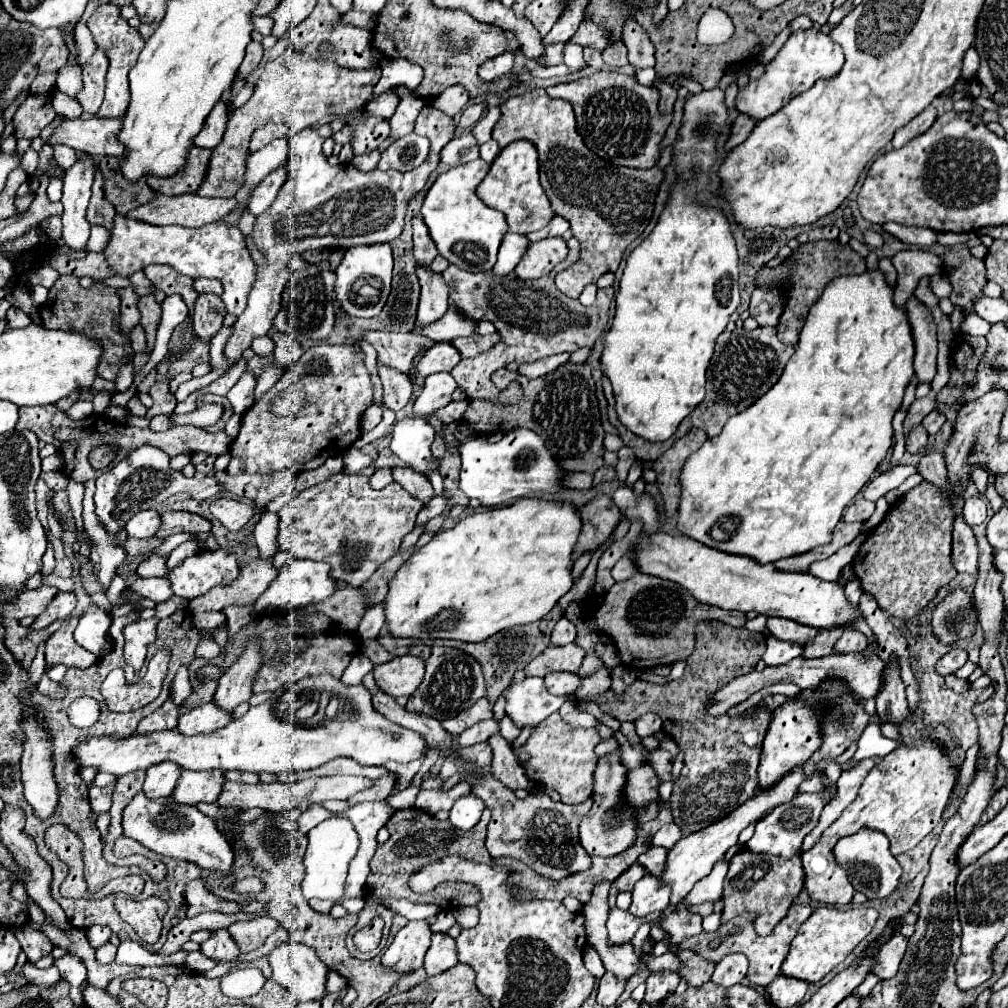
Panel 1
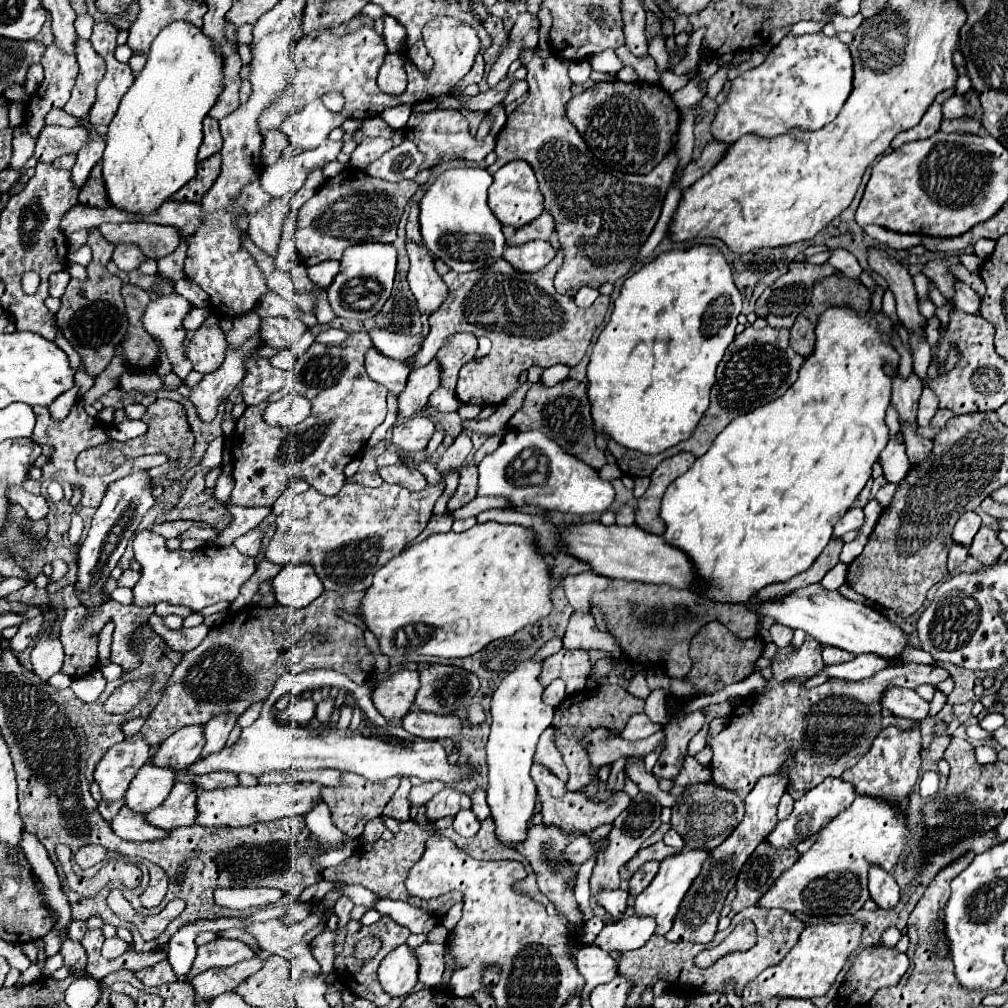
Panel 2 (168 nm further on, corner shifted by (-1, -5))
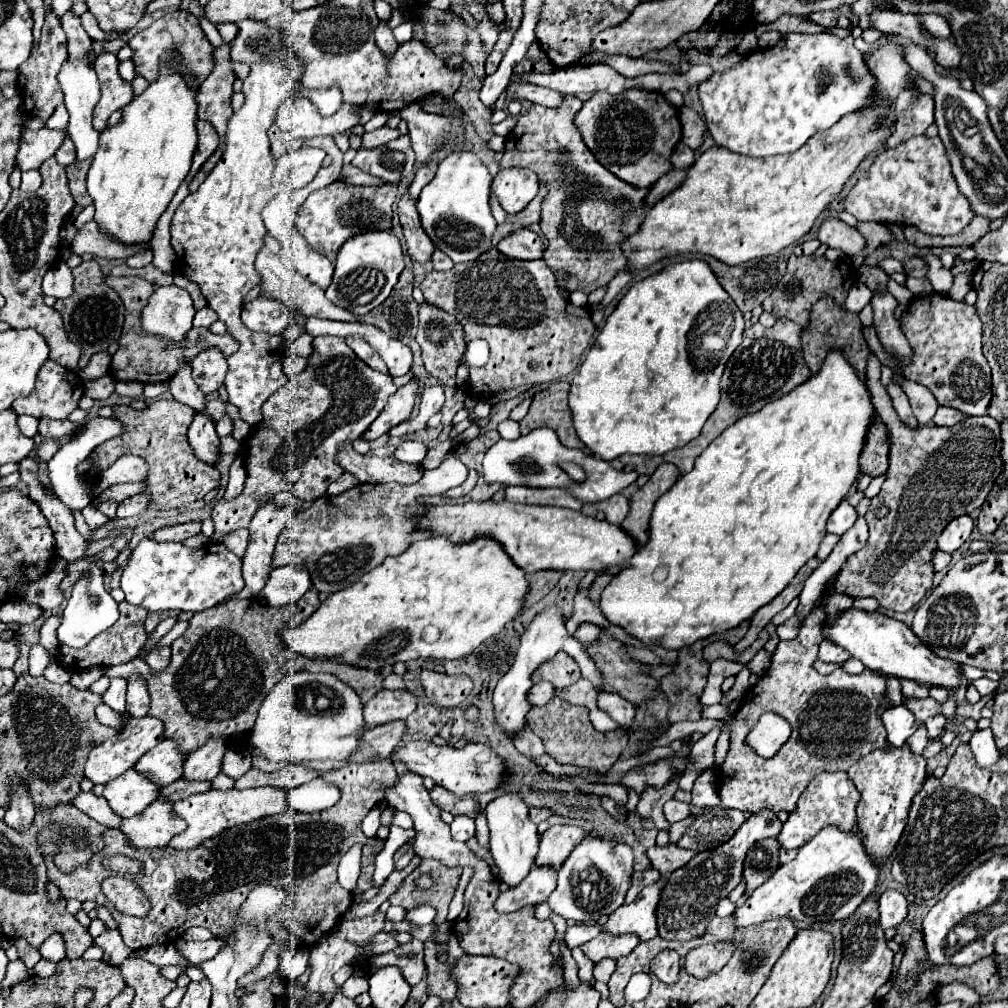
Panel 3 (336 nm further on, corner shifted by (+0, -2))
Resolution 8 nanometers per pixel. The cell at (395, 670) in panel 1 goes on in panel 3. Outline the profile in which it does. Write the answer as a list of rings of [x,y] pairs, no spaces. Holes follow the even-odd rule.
[[[381,690],[377,692],[363,710],[369,726],[405,720],[415,710],[415,696],[409,690]]]

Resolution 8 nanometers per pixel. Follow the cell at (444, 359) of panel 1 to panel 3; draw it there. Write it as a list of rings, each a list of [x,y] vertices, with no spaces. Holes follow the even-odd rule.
[[[411,378],[403,388],[399,388],[395,394],[391,394],[387,406],[377,416],[377,420],[367,428],[363,438],[375,440],[381,434],[389,432],[393,426],[397,426],[399,422],[405,422],[411,416],[411,412],[413,412],[417,394],[419,394],[419,384],[417,384],[415,378]]]

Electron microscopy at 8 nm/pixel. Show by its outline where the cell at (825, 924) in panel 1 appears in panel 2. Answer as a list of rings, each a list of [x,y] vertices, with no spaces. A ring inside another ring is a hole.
[[[836,923],[836,925],[808,925],[802,933],[798,943],[792,947],[792,951],[774,967],[762,971],[754,981],[750,981],[744,987],[742,997],[750,1005],[758,1005],[766,999],[780,997],[780,999],[812,999],[826,995],[844,967],[848,955],[860,945],[860,933],[862,925],[860,923]]]

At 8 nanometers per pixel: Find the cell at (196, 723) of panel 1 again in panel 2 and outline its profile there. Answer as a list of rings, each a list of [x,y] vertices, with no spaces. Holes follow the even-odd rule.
[[[190,725],[182,727],[182,731],[176,731],[170,735],[158,751],[152,755],[152,765],[156,767],[168,767],[174,773],[186,771],[188,765],[192,765],[204,747],[204,727],[202,725]]]

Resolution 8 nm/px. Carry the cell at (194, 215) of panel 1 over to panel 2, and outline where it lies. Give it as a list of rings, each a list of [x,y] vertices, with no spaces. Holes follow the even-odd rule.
[[[104,223],[98,231],[114,247],[126,243],[136,245],[148,259],[162,259],[180,243],[178,229],[154,223]]]

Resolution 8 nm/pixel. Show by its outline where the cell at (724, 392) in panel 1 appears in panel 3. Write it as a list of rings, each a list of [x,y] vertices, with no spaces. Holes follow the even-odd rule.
[[[787,318],[777,320],[777,324],[771,328],[763,328],[761,324],[753,324],[751,328],[747,328],[743,332],[741,346],[731,354],[731,358],[725,364],[725,372],[721,378],[721,400],[719,400],[715,412],[705,422],[701,436],[697,440],[691,440],[683,448],[677,448],[677,450],[661,454],[661,456],[623,454],[623,456],[619,456],[621,464],[625,468],[639,472],[639,474],[653,474],[655,468],[659,464],[663,464],[663,460],[665,460],[665,462],[673,462],[681,470],[681,474],[689,472],[693,468],[695,458],[719,436],[721,430],[725,430],[729,424],[733,424],[737,420],[737,416],[757,412],[769,400],[781,398],[783,394],[791,392],[793,388],[797,388],[799,384],[803,384],[811,376],[811,370],[807,368],[807,364],[801,356],[799,332],[801,332],[801,326],[793,324]]]

